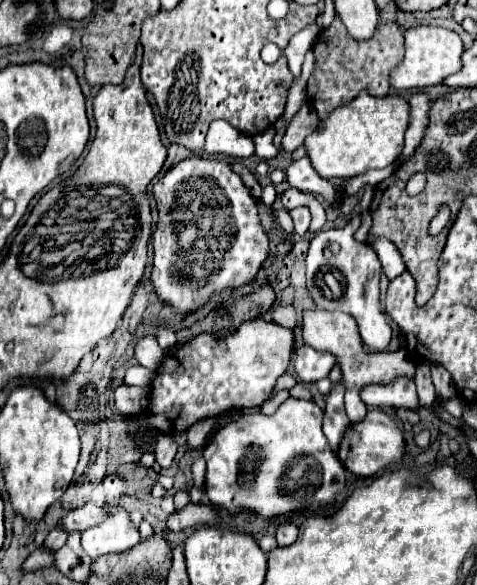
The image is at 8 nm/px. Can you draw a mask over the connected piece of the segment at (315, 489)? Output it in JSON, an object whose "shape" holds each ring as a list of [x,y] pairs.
{"shape":[[[290,397],[274,415],[246,413],[224,425],[204,449],[204,491],[212,505],[236,513],[242,507],[260,515],[284,515],[310,505],[330,505],[344,489],[344,467],[322,433],[324,411],[314,401]]]}

